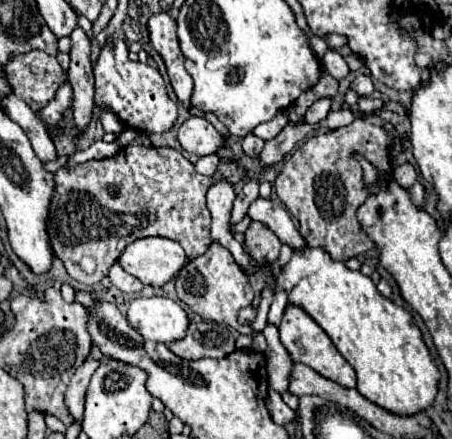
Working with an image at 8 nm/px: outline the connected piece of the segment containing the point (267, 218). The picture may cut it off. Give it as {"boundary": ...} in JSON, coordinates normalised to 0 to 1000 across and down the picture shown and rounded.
{"boundary":[[[569,449],[555,467],[551,467],[551,485],[546,485],[560,503],[573,499],[577,508],[591,508],[591,517],[600,517],[600,526],[608,526],[617,535],[617,544],[635,558],[653,563],[670,563],[675,544],[662,535],[662,526],[648,517],[648,503],[639,494],[639,485],[631,481],[626,467],[600,458],[600,453],[582,453]]]}

